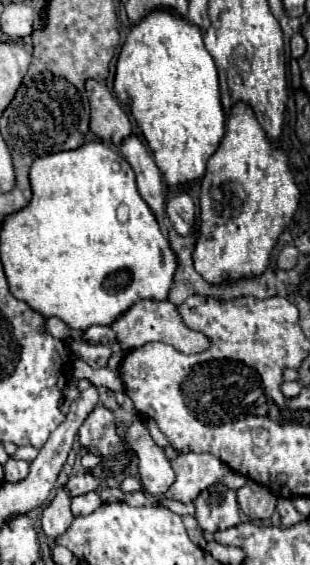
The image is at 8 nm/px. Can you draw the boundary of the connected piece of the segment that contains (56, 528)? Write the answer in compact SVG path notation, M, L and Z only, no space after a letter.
M60 489L58 495L52 499L52 503L44 509L42 519L40 519L46 537L58 539L68 529L72 519L74 517L72 517L72 511L70 511L70 497L64 489Z

